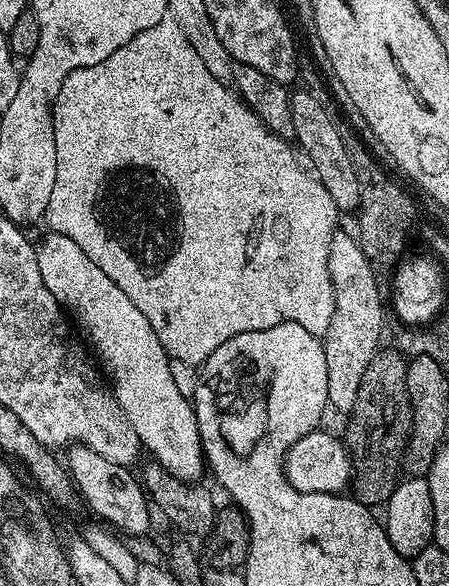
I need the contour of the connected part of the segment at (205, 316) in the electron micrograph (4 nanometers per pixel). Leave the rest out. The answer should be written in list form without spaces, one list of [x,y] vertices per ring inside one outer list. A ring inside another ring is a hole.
[[[167,16],[163,20],[159,20],[159,24],[139,32],[139,36],[135,36],[127,44],[123,44],[123,48],[119,48],[119,52],[111,52],[111,56],[107,56],[107,60],[103,60],[94,66],[84,66],[71,71],[67,80],[63,80],[61,91],[58,92],[57,100],[53,103],[53,131],[55,132],[57,167],[55,168],[55,188],[51,188],[51,200],[45,209],[44,225],[49,225],[48,229],[52,233],[62,234],[69,237],[70,240],[75,240],[75,244],[79,244],[79,248],[83,248],[83,252],[87,252],[87,256],[91,260],[93,260],[93,226],[99,226],[97,228],[99,254],[121,254],[121,270],[135,270],[135,292],[137,292],[135,294],[135,308],[139,308],[139,312],[143,312],[143,316],[147,316],[147,322],[151,324],[151,328],[155,328],[155,336],[159,336],[159,344],[163,344],[163,348],[168,352],[170,359],[183,360],[196,367],[204,364],[207,356],[211,356],[211,352],[215,352],[215,348],[219,348],[219,344],[223,344],[223,340],[231,340],[231,336],[239,336],[239,332],[259,332],[263,328],[271,328],[280,322],[303,324],[303,328],[307,328],[307,332],[324,336],[331,324],[331,316],[335,312],[335,292],[333,291],[331,272],[327,268],[327,256],[333,235],[338,229],[337,210],[339,210],[339,204],[331,198],[331,192],[327,192],[327,188],[318,178],[310,173],[306,167],[306,171],[301,167],[300,160],[293,155],[294,147],[286,139],[270,132],[259,120],[259,116],[255,116],[255,112],[251,112],[248,104],[241,101],[232,89],[226,86],[225,90],[225,86],[226,83],[222,79],[211,76],[211,72],[207,72],[203,60],[199,60],[199,52],[195,52],[195,48],[191,48],[191,40],[187,40],[187,36],[183,36],[183,28],[179,24],[179,20]]]

